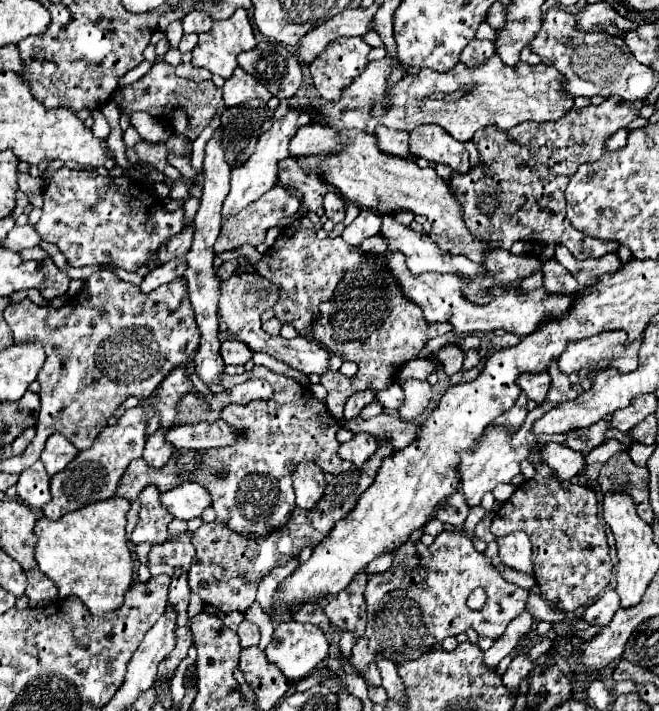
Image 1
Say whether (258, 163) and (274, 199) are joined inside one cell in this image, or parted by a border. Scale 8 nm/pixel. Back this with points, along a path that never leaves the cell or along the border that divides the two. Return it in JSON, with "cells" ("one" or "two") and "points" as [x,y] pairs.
{"cells":"two","points":[[222,221],[236,216],[243,208],[261,198],[265,192],[268,192],[276,185]]}

